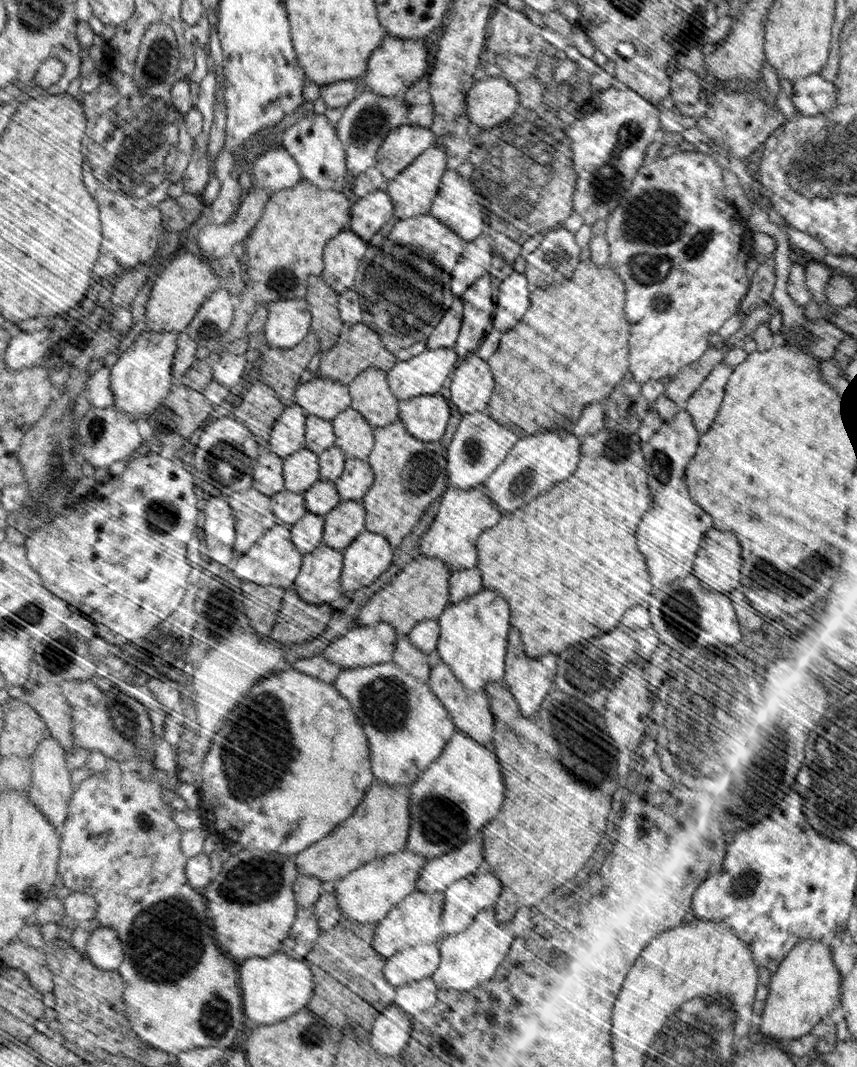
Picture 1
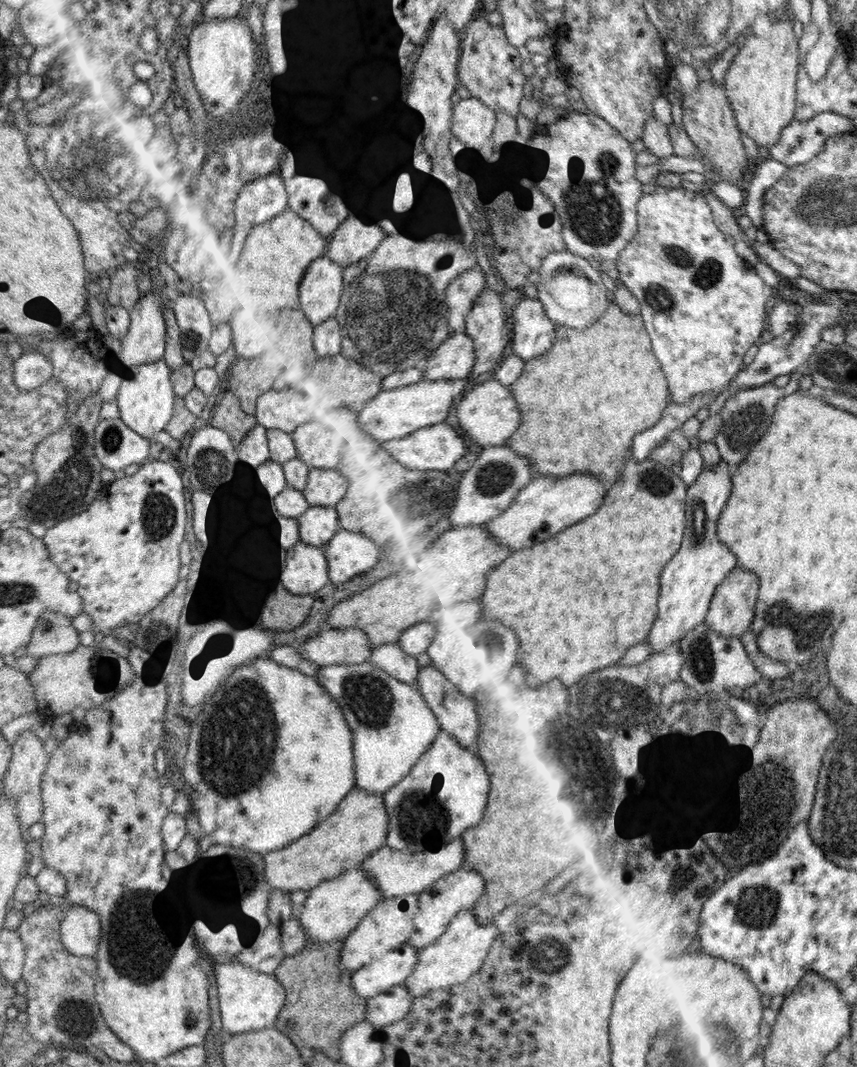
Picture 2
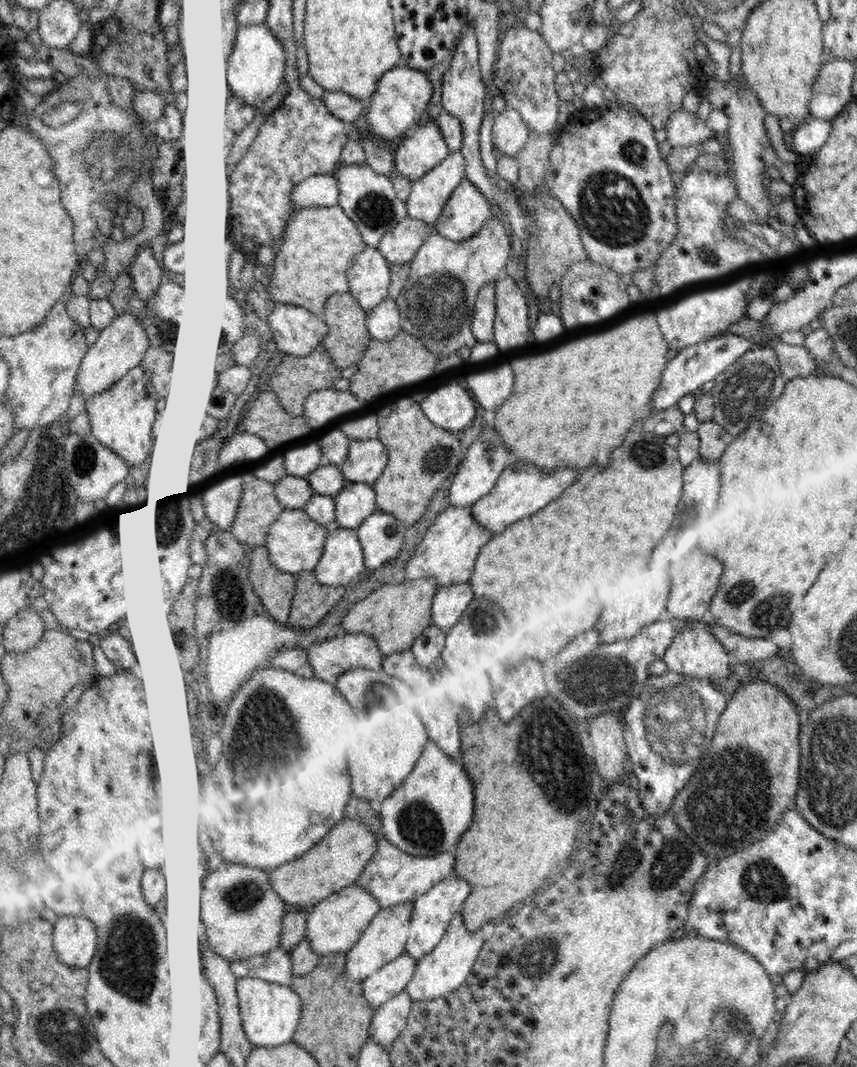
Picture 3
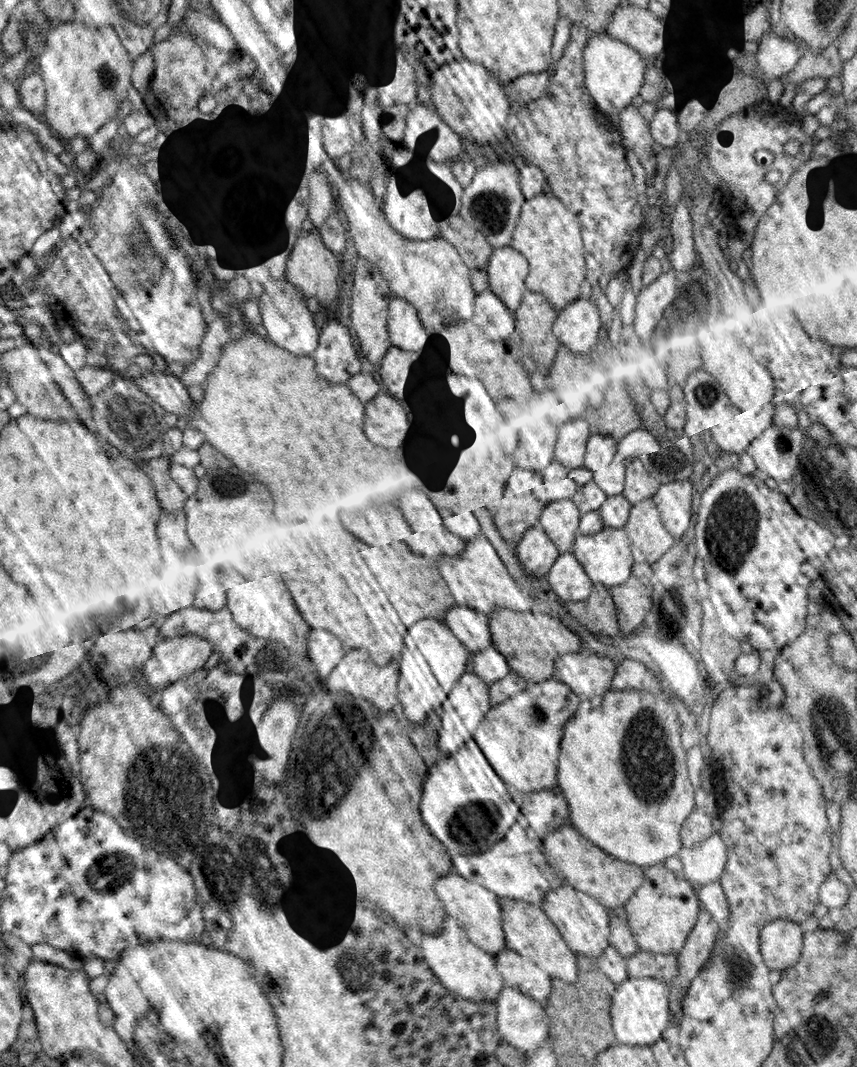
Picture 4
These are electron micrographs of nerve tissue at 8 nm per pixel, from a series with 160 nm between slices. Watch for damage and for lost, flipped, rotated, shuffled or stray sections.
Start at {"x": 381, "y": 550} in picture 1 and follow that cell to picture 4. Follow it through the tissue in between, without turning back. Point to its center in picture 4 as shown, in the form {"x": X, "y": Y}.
{"x": 536, "y": 552}

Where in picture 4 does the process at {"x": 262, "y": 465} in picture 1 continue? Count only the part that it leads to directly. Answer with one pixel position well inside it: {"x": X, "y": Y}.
{"x": 638, "y": 485}

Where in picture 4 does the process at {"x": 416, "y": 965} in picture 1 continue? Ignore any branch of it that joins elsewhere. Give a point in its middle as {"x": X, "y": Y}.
{"x": 520, "y": 974}

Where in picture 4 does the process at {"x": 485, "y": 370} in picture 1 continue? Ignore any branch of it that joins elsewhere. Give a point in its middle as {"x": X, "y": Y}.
{"x": 386, "y": 424}

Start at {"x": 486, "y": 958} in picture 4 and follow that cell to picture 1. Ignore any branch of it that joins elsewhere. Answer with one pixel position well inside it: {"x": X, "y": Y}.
{"x": 464, "y": 959}

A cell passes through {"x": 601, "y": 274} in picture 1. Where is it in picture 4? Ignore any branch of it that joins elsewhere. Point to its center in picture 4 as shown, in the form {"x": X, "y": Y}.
{"x": 279, "y": 422}

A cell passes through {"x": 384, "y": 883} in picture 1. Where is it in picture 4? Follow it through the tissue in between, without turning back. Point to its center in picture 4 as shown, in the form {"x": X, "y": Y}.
{"x": 583, "y": 923}

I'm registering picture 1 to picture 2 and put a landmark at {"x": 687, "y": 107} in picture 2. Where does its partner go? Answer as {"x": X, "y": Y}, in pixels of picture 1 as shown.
{"x": 717, "y": 67}

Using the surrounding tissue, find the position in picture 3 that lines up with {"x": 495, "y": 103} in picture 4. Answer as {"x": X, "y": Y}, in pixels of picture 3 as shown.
{"x": 359, "y": 114}

